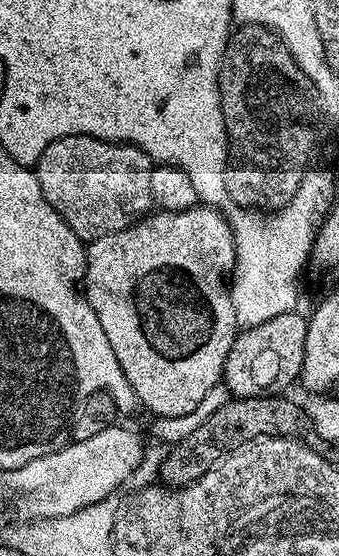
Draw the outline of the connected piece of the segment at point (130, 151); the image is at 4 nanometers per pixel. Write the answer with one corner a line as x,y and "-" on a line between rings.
77,135
49,143
33,172
57,215
84,243
90,243
101,239
101,235
125,231
125,227
135,225
152,212
149,187
152,168
151,158
136,145

